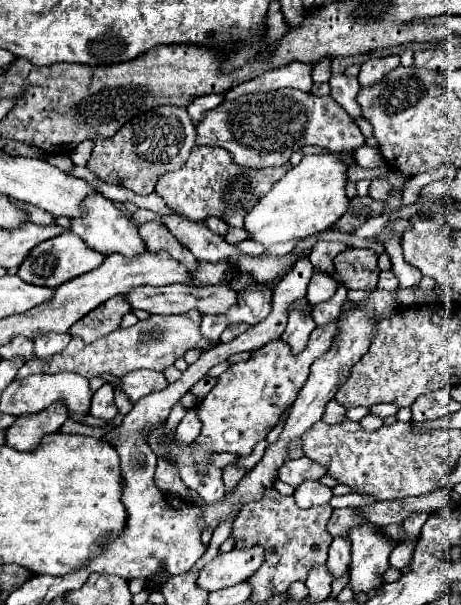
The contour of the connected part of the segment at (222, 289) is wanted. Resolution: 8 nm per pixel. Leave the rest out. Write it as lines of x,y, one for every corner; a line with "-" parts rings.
168,285
168,287
138,287
124,293
126,301
132,309
144,309
148,313
158,315
170,315
170,313
186,313
190,309
198,309
202,315
206,313
226,313
230,305
234,305
238,293
230,289
228,285
216,285
216,287
192,287
192,285

